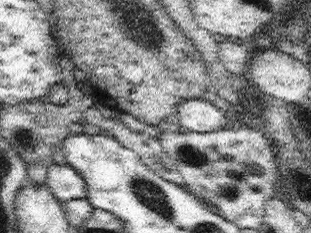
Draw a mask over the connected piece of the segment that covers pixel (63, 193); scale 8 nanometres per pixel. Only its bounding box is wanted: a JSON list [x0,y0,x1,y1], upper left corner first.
[47,163,88,203]

